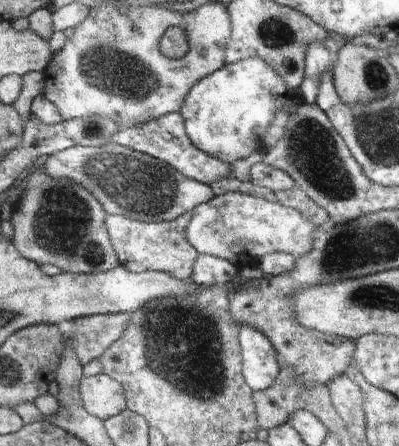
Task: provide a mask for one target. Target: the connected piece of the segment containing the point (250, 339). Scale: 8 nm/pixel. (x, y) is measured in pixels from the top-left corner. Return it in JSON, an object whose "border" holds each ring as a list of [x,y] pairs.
{"border":[[[241,326],[240,342],[243,372],[249,387],[264,391],[272,387],[280,374],[277,363],[277,349],[269,337],[252,326]]]}

